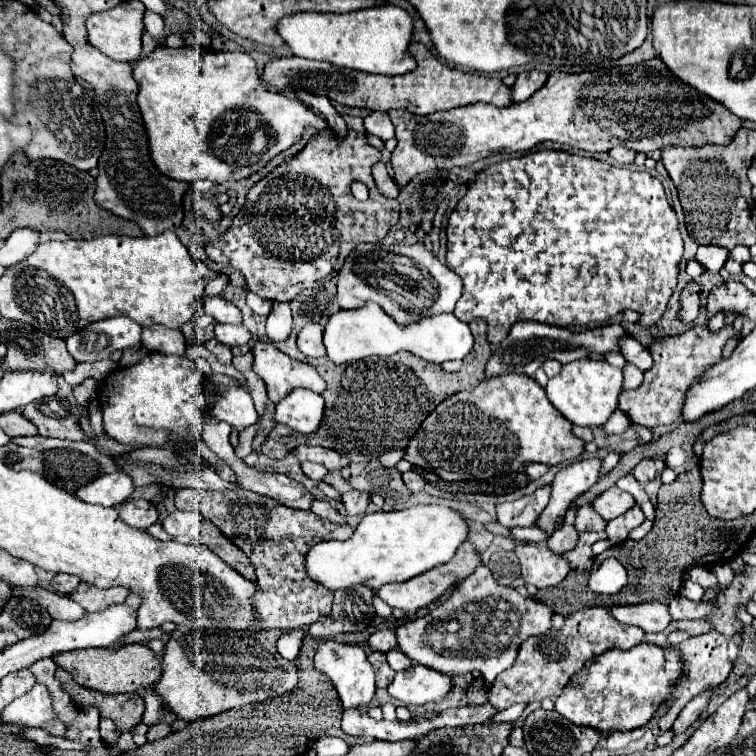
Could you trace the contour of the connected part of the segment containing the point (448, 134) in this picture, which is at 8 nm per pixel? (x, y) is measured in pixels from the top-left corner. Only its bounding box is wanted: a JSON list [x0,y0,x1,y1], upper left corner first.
[387,57,745,185]

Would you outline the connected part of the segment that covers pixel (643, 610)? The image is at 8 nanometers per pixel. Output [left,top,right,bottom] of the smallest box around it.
[609,601,671,633]

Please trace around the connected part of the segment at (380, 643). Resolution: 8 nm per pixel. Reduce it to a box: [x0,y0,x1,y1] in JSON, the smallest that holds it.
[367,629,397,651]

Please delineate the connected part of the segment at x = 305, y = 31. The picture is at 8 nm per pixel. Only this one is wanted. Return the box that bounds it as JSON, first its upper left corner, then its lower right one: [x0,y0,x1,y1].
[277,5,417,75]

